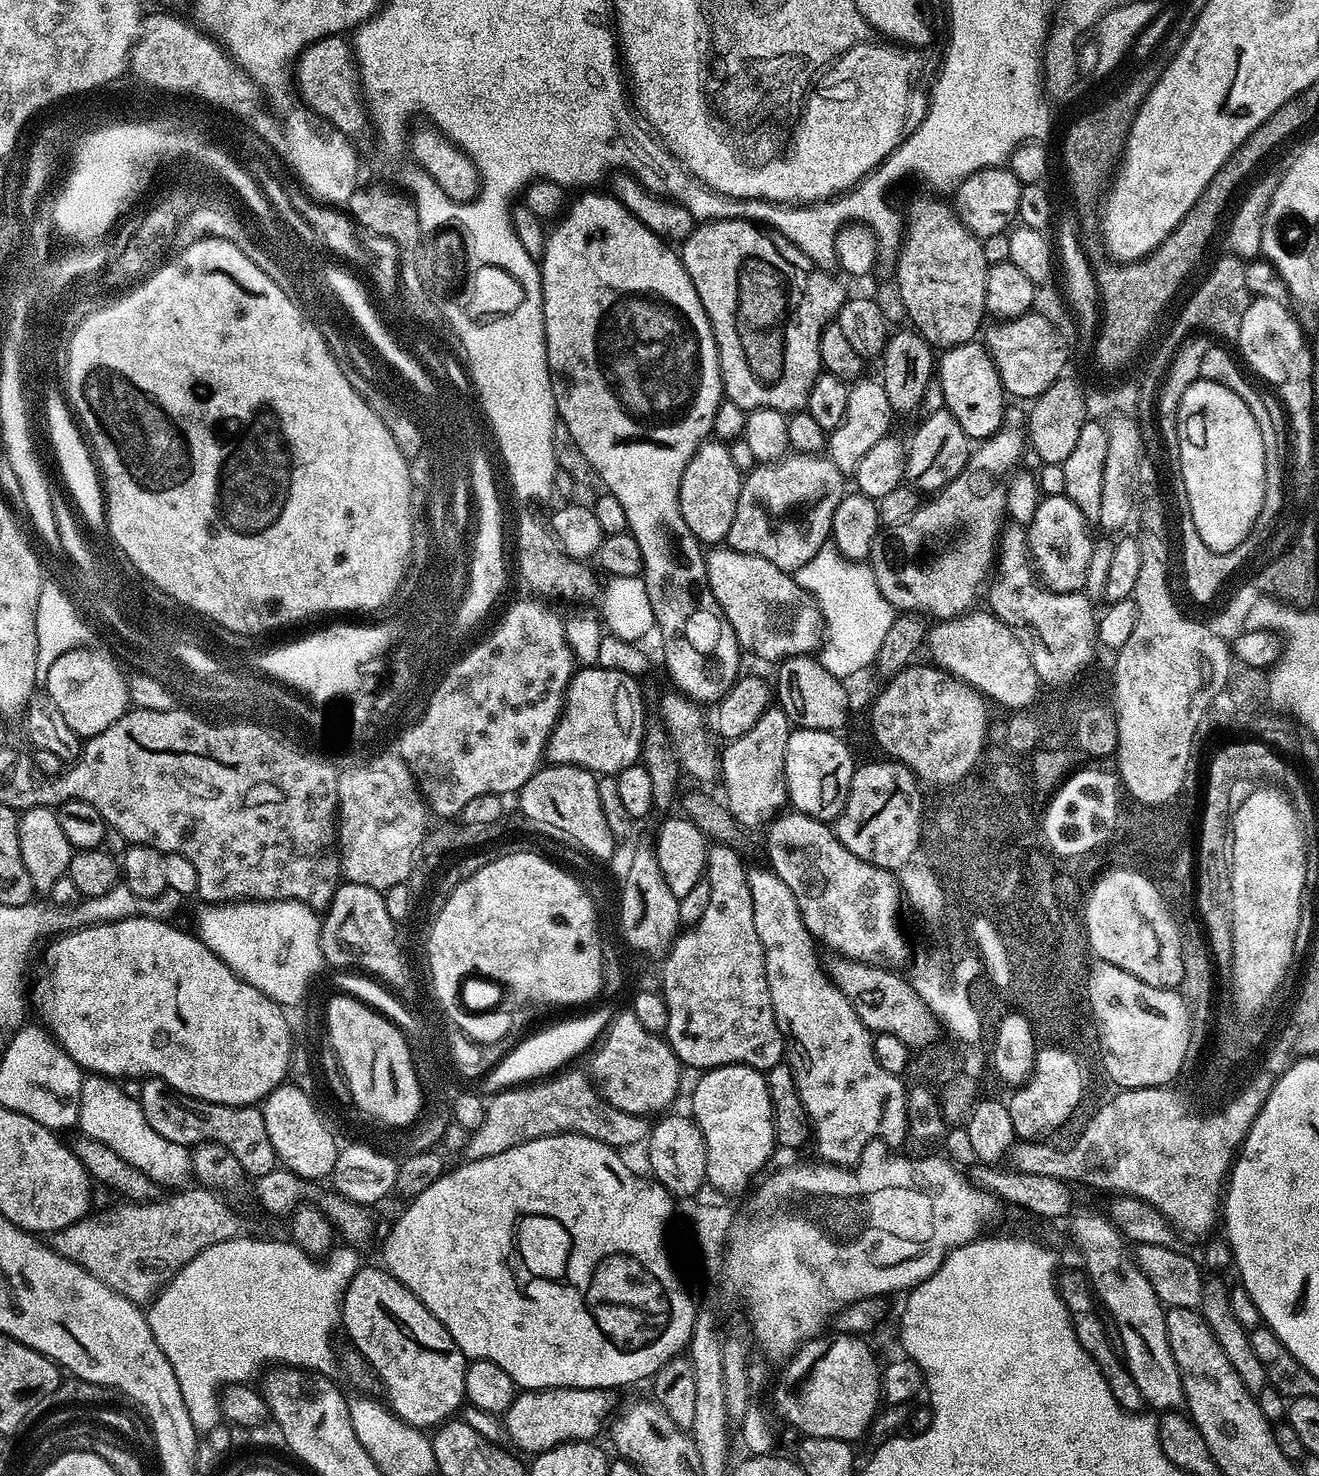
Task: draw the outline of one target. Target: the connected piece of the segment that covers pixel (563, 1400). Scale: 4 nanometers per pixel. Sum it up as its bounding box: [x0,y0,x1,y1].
[506,1388,610,1454]

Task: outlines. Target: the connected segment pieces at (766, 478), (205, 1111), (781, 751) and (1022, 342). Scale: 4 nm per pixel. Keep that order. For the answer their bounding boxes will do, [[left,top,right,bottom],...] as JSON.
[[727,451,846,574],[138,1079,278,1177],[720,704,794,829],[982,315,1070,402]]

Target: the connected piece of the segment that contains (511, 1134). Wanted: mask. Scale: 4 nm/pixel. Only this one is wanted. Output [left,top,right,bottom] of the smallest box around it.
[462,1071,650,1159]

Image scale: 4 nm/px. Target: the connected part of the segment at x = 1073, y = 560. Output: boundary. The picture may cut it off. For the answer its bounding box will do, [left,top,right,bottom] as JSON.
[1026,495,1094,592]

